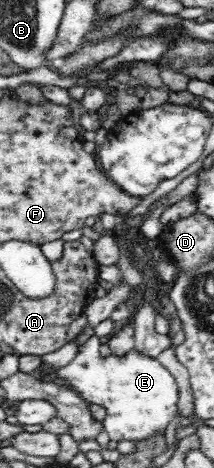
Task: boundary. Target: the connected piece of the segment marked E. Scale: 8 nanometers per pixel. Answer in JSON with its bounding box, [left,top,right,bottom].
[32,334,181,444]

